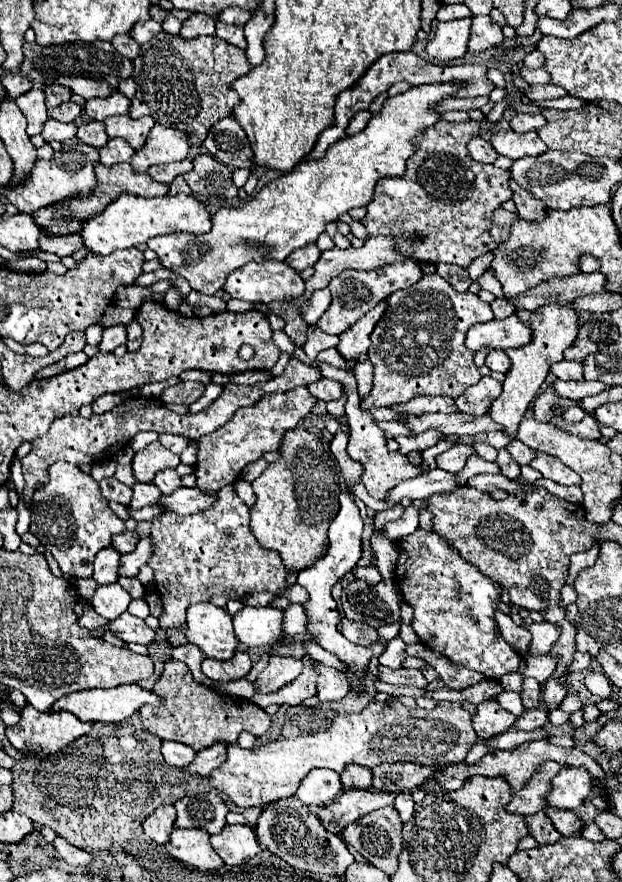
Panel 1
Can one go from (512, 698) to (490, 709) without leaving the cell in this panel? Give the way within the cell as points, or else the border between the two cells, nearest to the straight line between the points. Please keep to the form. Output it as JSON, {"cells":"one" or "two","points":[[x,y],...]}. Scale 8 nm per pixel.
{"cells":"two","points":[[496,699],[504,710],[508,710],[508,712],[512,712],[512,714],[519,717]]}

